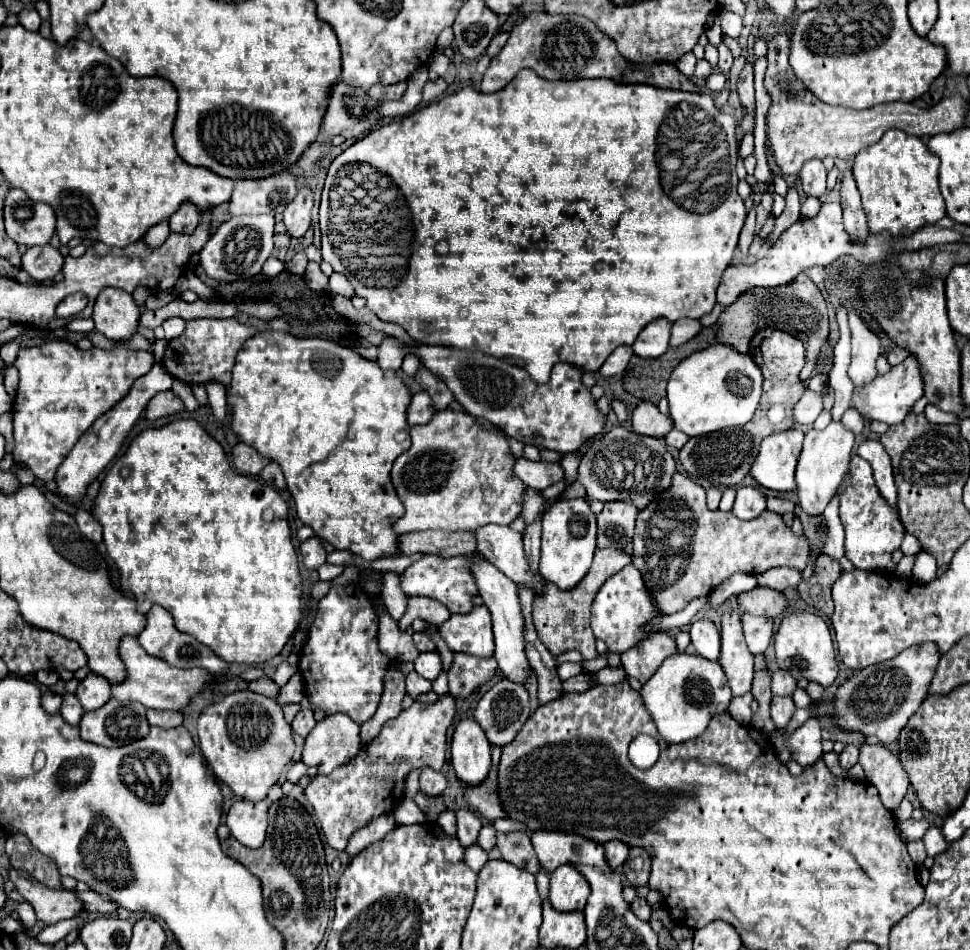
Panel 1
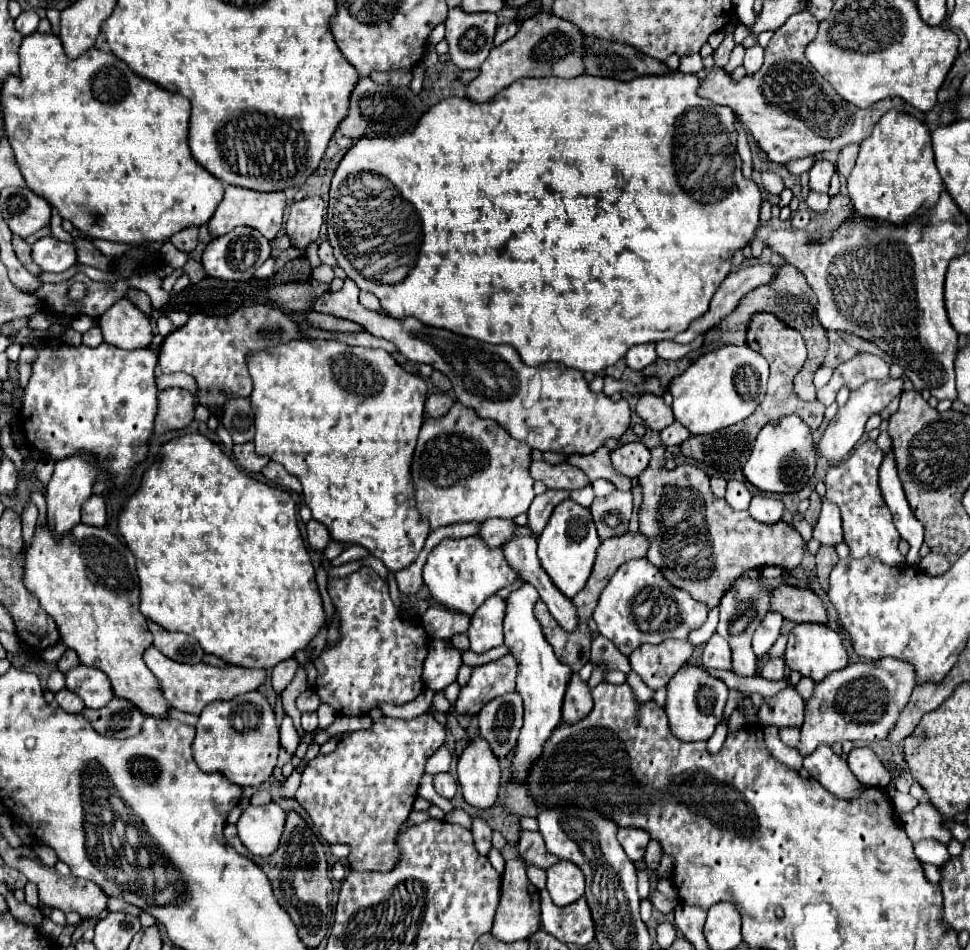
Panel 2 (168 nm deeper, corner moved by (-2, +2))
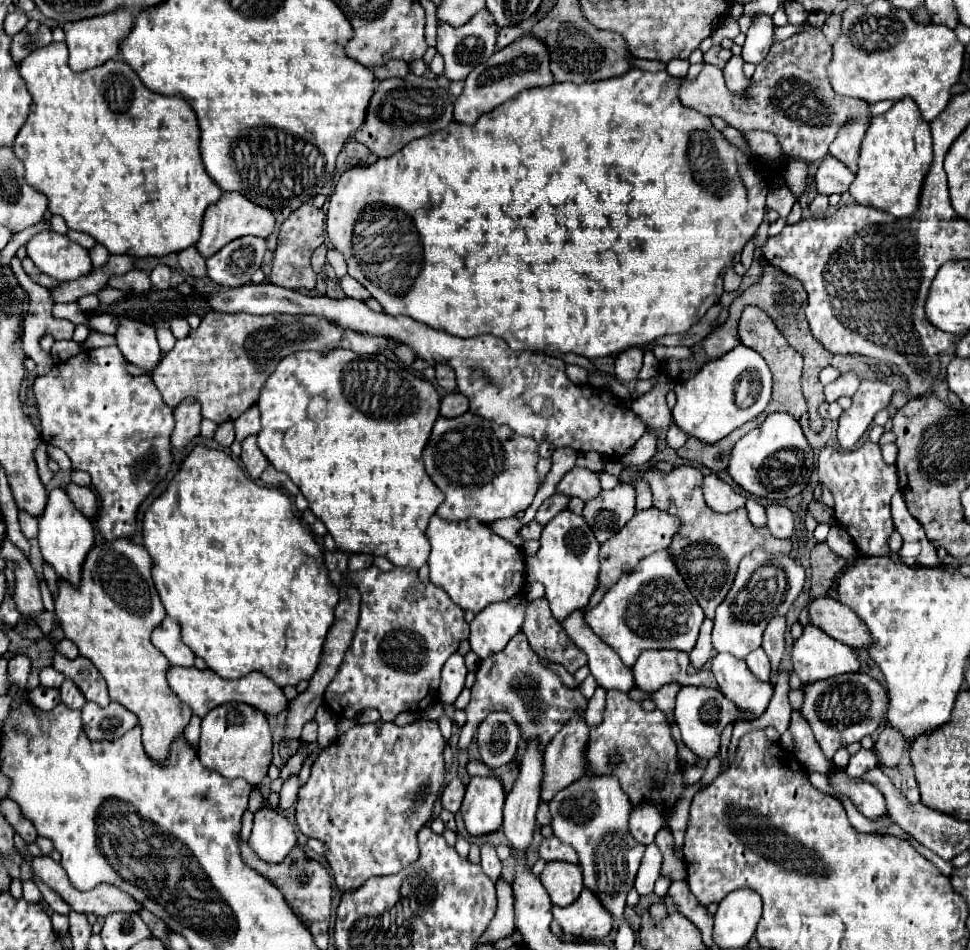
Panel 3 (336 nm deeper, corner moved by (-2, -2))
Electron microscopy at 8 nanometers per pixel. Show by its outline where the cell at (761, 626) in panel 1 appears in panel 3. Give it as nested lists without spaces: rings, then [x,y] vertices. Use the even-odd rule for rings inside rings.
[[[775,615],[767,629],[765,629],[765,635],[763,635],[763,643],[761,647],[765,649],[771,665],[773,665],[773,677],[777,675],[777,669],[779,669],[779,663],[781,663],[781,657],[783,657],[783,651],[785,651],[785,631],[787,631],[787,619],[783,615]]]

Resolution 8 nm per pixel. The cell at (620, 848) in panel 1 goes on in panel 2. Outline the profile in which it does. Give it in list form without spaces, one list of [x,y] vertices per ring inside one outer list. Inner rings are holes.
[[[625,827],[625,829],[619,829],[617,839],[619,839],[621,847],[625,849],[627,857],[629,857],[633,863],[637,863],[637,861],[641,861],[641,859],[643,859],[645,847],[647,847],[647,843],[649,843],[649,839],[651,839],[651,837],[649,837],[649,835],[647,835],[647,831],[643,831],[643,829]]]

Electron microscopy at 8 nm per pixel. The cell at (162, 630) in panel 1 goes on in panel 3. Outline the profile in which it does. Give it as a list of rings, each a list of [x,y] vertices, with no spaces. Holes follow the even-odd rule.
[[[165,619],[153,631],[153,645],[169,659],[171,665],[191,667],[195,661],[195,653],[181,639],[181,625],[175,619]]]

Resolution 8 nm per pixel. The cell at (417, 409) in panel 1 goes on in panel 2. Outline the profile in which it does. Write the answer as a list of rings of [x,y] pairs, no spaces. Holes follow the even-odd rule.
[[[433,393],[425,401],[425,417],[441,417],[451,409],[453,401],[445,393]]]

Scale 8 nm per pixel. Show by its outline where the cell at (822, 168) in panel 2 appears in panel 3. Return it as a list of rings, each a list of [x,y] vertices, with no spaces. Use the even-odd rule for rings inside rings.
[[[827,155],[815,173],[815,187],[823,195],[845,193],[853,179],[855,175],[851,173],[849,167],[845,167],[839,159]]]

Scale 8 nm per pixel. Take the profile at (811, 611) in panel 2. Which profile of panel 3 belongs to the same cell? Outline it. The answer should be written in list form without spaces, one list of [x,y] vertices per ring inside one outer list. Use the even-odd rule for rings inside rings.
[[[833,597],[815,599],[809,607],[809,615],[813,625],[853,649],[869,649],[873,645],[873,637],[857,613]]]

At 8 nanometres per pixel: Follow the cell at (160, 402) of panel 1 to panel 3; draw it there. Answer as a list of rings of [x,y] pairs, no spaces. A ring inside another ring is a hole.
[[[189,397],[181,403],[181,407],[177,407],[173,411],[175,415],[175,431],[171,437],[171,445],[173,447],[185,447],[187,443],[191,443],[201,429],[201,405],[197,403],[197,399]]]

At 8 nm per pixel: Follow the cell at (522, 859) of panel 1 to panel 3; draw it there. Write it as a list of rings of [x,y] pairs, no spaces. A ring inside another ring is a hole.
[[[557,837],[543,839],[543,843],[539,847],[539,855],[545,861],[569,861],[569,863],[577,863],[575,851],[571,847],[567,847],[567,843],[561,843]]]

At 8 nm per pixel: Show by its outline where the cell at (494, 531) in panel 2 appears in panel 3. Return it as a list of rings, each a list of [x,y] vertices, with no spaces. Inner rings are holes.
[[[531,521],[529,525],[525,525],[523,529],[521,529],[521,537],[523,539],[539,539],[541,537],[541,531],[543,531],[543,525],[541,523],[537,523],[537,521]]]

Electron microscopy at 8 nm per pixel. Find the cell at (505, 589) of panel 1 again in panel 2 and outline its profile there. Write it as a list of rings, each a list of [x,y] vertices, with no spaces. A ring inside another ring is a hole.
[[[523,583],[519,589],[509,593],[505,601],[507,613],[503,619],[505,645],[509,647],[509,653],[513,653],[517,659],[517,691],[521,693],[523,703],[525,703],[525,723],[521,727],[517,753],[513,759],[513,777],[521,783],[527,777],[529,765],[541,755],[543,743],[549,739],[551,731],[557,727],[561,719],[561,703],[565,695],[565,685],[571,677],[571,669],[559,663],[559,659],[551,651],[551,645],[543,637],[537,617],[533,615],[533,607],[537,599],[539,599],[537,589],[529,583]]]

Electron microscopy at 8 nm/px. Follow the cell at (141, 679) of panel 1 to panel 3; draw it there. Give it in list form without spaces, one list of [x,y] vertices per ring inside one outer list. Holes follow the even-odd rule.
[[[171,667],[169,673],[167,673],[167,681],[169,681],[169,687],[171,691],[183,701],[187,703],[193,713],[197,717],[205,717],[213,707],[219,707],[223,703],[231,703],[231,701],[237,701],[237,703],[247,703],[259,711],[263,711],[265,715],[279,715],[281,711],[287,709],[287,699],[283,695],[283,689],[277,687],[269,677],[253,671],[241,679],[223,679],[219,677],[217,673],[213,673],[211,669],[203,669],[199,671],[197,667]]]

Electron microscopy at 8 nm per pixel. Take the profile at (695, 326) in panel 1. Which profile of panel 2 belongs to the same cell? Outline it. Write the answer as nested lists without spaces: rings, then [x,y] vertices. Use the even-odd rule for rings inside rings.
[[[697,335],[697,339],[693,339],[687,345],[679,345],[675,341],[661,341],[661,343],[657,343],[657,355],[663,359],[681,359],[689,351],[701,347],[701,343],[703,343],[703,335]]]

